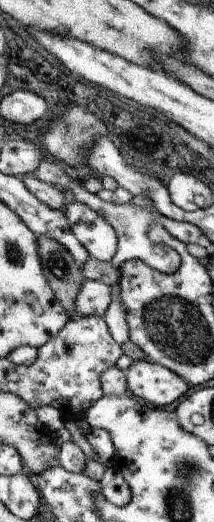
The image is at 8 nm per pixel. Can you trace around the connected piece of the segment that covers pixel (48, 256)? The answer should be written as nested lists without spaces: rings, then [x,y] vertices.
[[[38,235],[39,254],[42,256],[42,266],[49,279],[50,286],[54,289],[59,302],[66,307],[71,319],[79,317],[75,312],[75,301],[81,292],[81,274],[69,254],[66,246],[51,240],[49,236]]]

